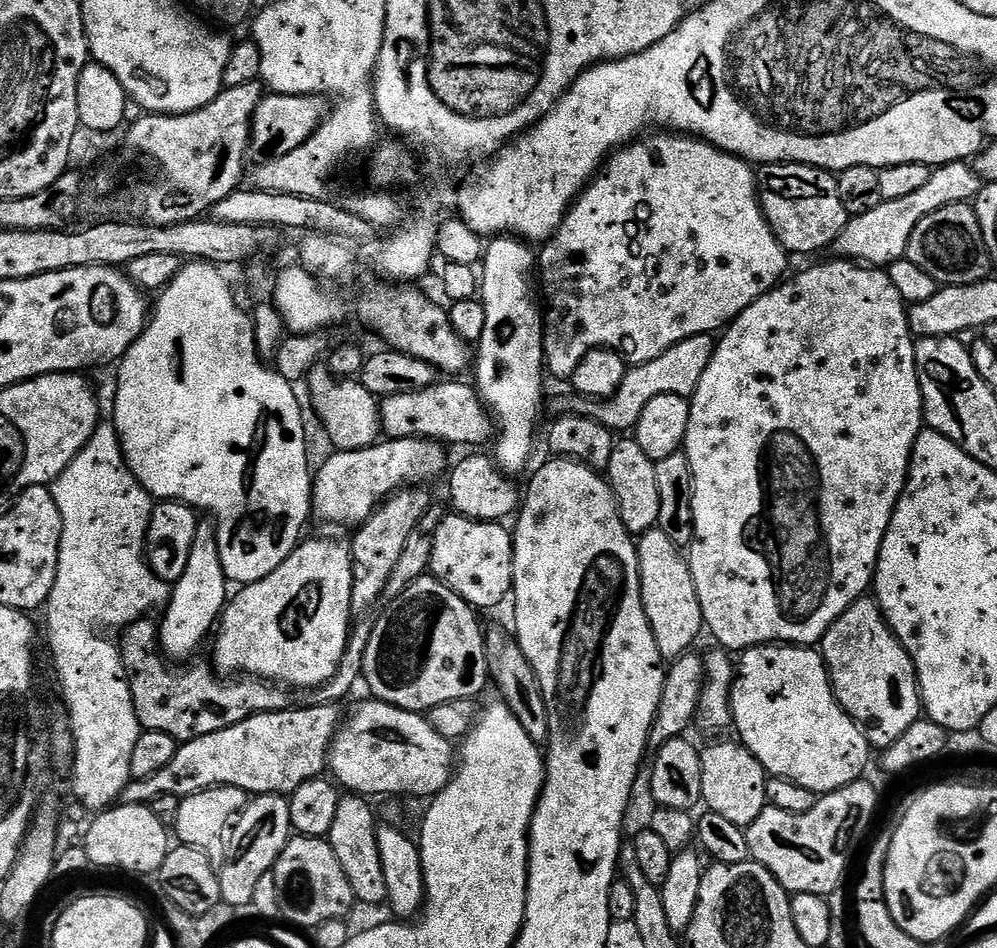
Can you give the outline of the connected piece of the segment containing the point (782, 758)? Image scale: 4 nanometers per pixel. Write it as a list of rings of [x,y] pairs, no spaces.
[[[760,644],[756,648],[745,648],[739,653],[738,663],[735,665],[735,676],[732,679],[732,724],[738,735],[739,743],[747,748],[754,758],[764,768],[769,777],[789,780],[798,786],[806,786],[806,790],[823,794],[833,792],[847,784],[853,784],[855,780],[861,779],[865,775],[864,767],[868,764],[868,752],[870,745],[864,736],[864,731],[860,729],[856,721],[851,720],[846,714],[846,710],[836,700],[836,695],[832,689],[832,679],[828,676],[828,667],[824,665],[823,655],[815,647],[802,644]]]

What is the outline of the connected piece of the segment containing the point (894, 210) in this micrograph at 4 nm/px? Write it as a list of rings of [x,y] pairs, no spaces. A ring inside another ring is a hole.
[[[971,163],[941,164],[916,193],[909,194],[906,198],[884,200],[874,206],[874,210],[866,210],[866,214],[851,217],[848,225],[831,244],[831,251],[836,251],[833,253],[837,257],[864,266],[887,266],[896,260],[903,260],[908,255],[910,234],[914,234],[914,226],[918,226],[926,214],[934,214],[934,210],[942,206],[975,201],[981,187],[980,175],[972,169]]]

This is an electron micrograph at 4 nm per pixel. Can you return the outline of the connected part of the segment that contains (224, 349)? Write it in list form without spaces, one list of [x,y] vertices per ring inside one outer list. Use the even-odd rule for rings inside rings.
[[[188,262],[181,267],[171,284],[159,293],[160,301],[154,304],[154,311],[144,326],[144,332],[128,348],[127,354],[119,361],[120,377],[116,380],[116,433],[120,436],[120,449],[128,469],[136,475],[138,482],[148,495],[157,501],[176,500],[207,514],[216,525],[216,542],[224,575],[233,585],[253,584],[266,574],[278,570],[282,562],[296,549],[302,539],[300,531],[310,520],[312,511],[313,469],[308,469],[308,440],[304,437],[304,416],[300,413],[300,400],[296,397],[293,381],[287,380],[275,367],[260,361],[261,353],[256,347],[256,329],[251,315],[240,309],[230,285],[224,281],[219,267],[207,262]]]

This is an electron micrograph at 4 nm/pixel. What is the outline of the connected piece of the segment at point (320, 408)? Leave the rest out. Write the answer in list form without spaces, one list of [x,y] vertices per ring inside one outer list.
[[[317,366],[306,377],[308,396],[312,399],[312,408],[328,435],[333,449],[349,452],[362,450],[381,439],[380,409],[377,397],[356,378],[337,378],[328,371],[327,367]]]

